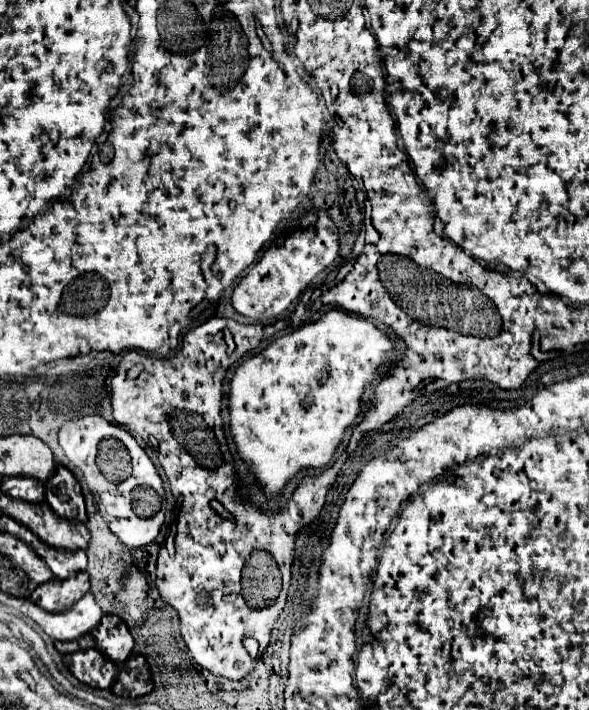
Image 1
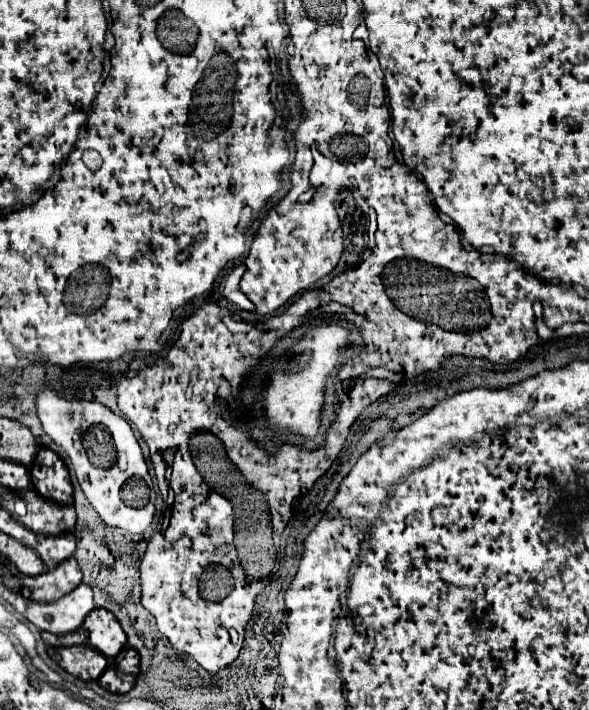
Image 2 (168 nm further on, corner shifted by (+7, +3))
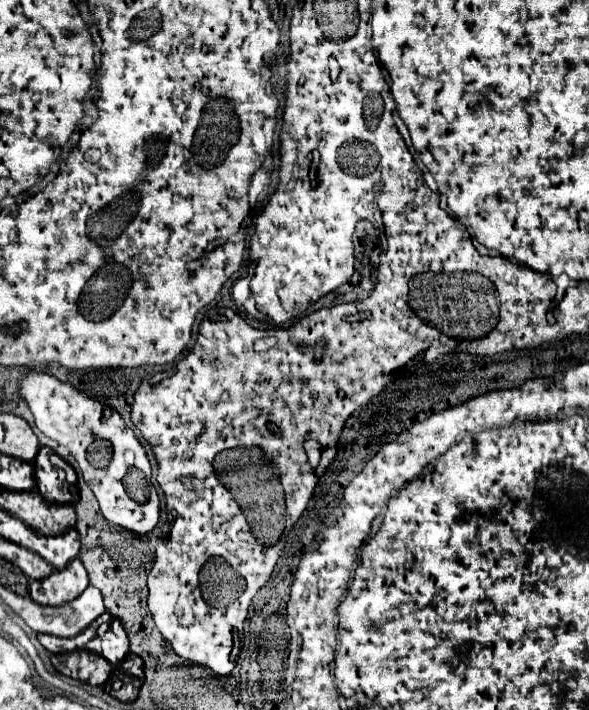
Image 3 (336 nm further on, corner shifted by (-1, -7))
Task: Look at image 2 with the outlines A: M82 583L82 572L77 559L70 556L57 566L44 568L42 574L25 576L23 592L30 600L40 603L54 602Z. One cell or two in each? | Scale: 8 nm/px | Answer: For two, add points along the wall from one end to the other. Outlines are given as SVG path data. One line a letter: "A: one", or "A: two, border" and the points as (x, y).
A: one

